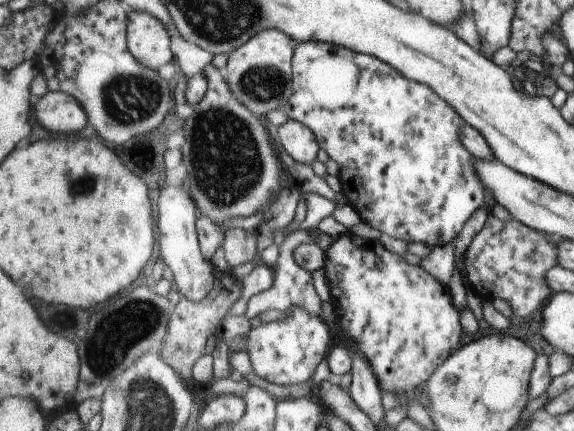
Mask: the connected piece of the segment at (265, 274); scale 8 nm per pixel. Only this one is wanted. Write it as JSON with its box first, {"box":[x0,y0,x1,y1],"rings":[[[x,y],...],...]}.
{"box":[229,264,275,315],"rings":[[[265,264],[255,265],[253,270],[244,279],[239,279],[239,282],[241,282],[241,296],[233,304],[233,308],[229,308],[229,315],[243,315],[249,298],[253,298],[255,294],[268,291],[272,287],[274,278],[275,275],[272,267],[268,267]]]}

